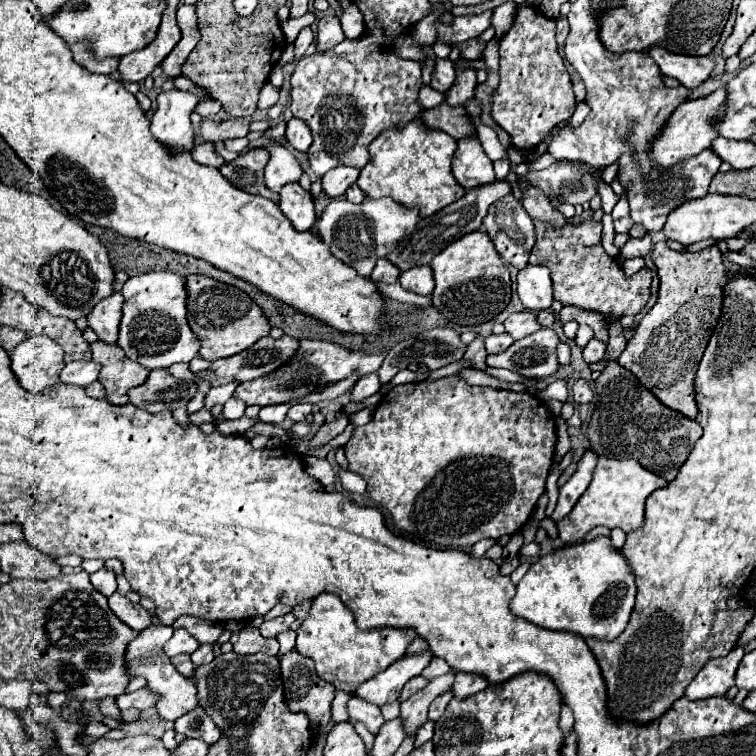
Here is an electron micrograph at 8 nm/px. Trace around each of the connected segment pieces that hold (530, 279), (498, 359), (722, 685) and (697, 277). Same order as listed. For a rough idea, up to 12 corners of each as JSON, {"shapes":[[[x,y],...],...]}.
{"shapes":[[[544,266],[518,272],[518,296],[528,310],[548,310],[552,280]],[[552,328],[490,354],[486,364],[528,378],[558,370]],[[744,656],[712,658],[688,684],[688,700],[724,696]],[[656,242],[658,300],[618,364],[696,418],[730,276],[718,246]]]}

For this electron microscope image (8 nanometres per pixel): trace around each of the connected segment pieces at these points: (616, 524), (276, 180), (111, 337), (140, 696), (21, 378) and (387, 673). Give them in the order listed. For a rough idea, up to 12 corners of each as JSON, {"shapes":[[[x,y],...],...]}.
{"shapes":[[[598,458],[592,482],[558,538],[594,526],[626,534],[644,524],[646,498],[668,482],[636,460]],[[268,142],[264,182],[272,192],[298,182],[302,166],[282,144]],[[122,292],[100,300],[88,326],[100,340],[118,340]],[[148,688],[116,698],[120,710],[136,708],[138,712],[152,708],[156,696]],[[48,336],[12,352],[12,370],[30,392],[58,384],[64,352]],[[404,656],[366,680],[356,694],[374,706],[398,700],[430,662]]]}

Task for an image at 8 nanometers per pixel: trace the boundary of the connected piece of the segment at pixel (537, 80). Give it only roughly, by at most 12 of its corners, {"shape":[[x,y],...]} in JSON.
{"shape":[[520,6],[494,122],[536,148],[576,110],[556,20]]}

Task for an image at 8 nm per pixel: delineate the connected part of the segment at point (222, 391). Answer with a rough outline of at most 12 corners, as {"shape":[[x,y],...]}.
{"shape":[[238,384],[210,388],[206,394],[206,408],[226,404]]}

